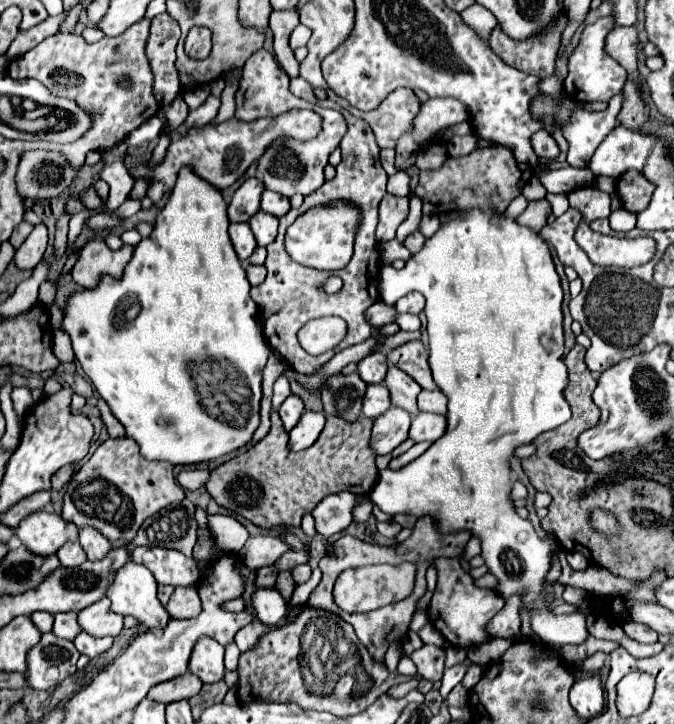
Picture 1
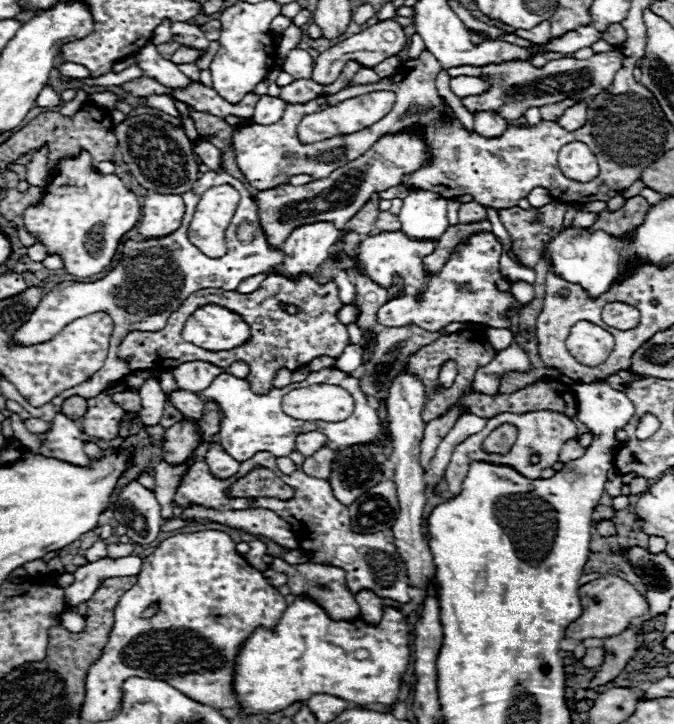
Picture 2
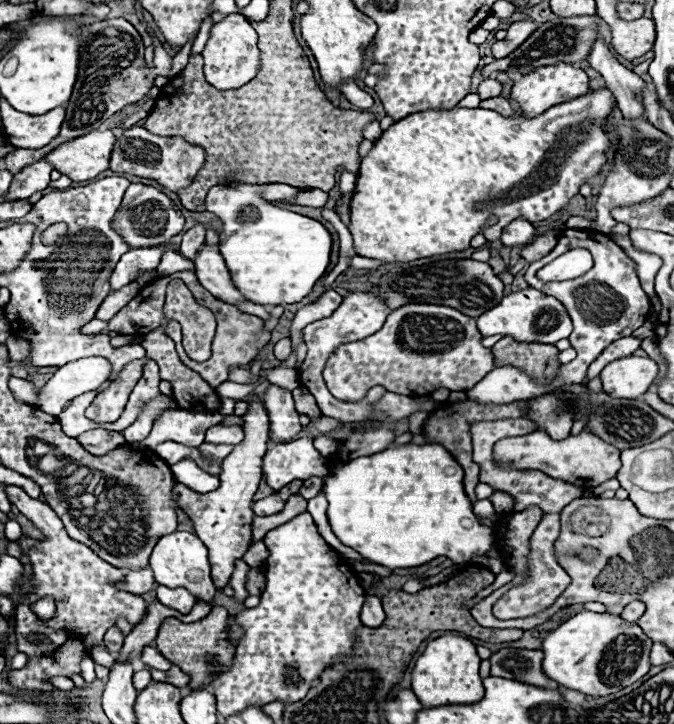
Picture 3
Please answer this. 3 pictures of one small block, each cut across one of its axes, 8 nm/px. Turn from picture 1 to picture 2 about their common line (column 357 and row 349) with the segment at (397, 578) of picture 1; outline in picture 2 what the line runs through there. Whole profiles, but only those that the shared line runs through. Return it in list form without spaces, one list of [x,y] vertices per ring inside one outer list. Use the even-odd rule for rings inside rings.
[[[578,322],[570,330],[566,346],[572,356],[580,360],[580,364],[596,366],[610,356],[614,348],[614,336],[592,322]]]

